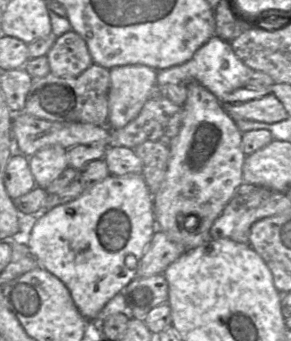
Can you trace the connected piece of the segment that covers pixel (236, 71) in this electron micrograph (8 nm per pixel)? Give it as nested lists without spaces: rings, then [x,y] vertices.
[[[214,35],[194,53],[189,61],[157,72],[157,85],[160,87],[169,84],[188,84],[191,81],[197,81],[212,92],[221,102],[224,101],[228,94],[245,87],[245,83],[254,70],[243,64],[236,56],[230,42]]]

